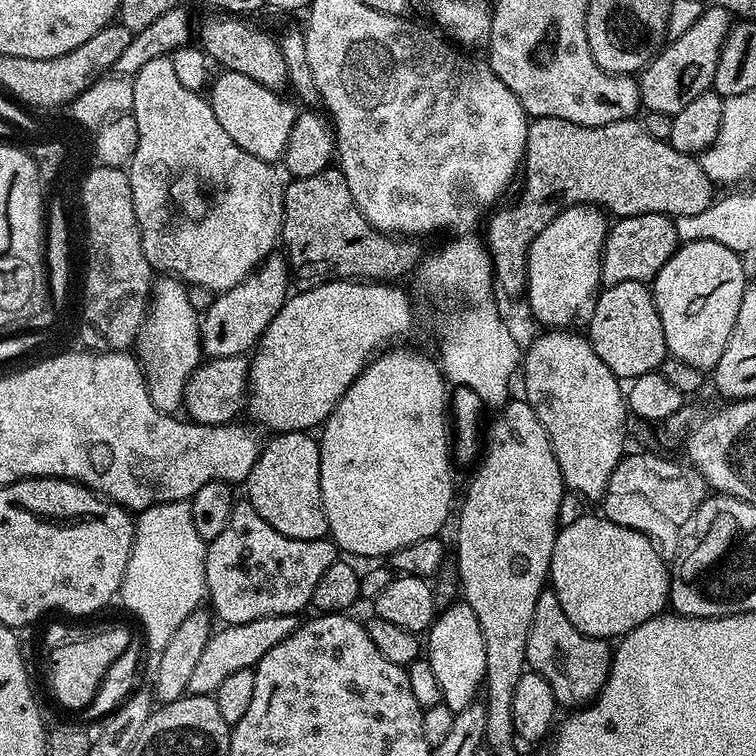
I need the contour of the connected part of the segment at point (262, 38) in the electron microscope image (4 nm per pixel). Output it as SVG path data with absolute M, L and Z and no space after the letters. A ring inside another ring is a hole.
M220 14L217 20L212 20L204 29L199 29L198 44L208 54L209 61L222 65L227 71L237 72L238 74L249 75L255 82L261 83L262 86L275 90L283 89L283 84L289 83L288 70L286 68L286 58L282 56L280 41L275 35L271 36L268 32L263 32L256 24L251 24L251 19L245 18L240 14Z

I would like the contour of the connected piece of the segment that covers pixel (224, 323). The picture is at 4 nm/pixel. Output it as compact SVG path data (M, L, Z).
M274 252L238 286L217 295L201 321L201 351L209 358L241 356L249 353L268 329L290 295L291 265L287 257Z

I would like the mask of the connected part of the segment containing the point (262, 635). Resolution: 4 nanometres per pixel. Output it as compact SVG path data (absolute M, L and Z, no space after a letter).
M295 615L267 616L266 618L258 618L254 622L242 622L241 624L230 624L221 627L221 632L213 631L206 642L205 649L202 650L202 656L195 663L194 670L191 671L187 691L193 696L207 696L215 693L216 688L222 686L222 682L226 682L226 678L230 678L230 674L234 674L234 670L255 669L256 663L269 650L274 650L274 646L278 646L278 642L290 638L290 634L294 634L296 627L298 627L298 620Z

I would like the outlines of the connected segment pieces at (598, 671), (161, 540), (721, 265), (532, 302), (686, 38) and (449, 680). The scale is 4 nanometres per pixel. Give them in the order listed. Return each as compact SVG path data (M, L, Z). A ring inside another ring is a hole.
M544 602L528 635L524 654L531 671L550 682L557 705L564 707L565 704L568 710L576 710L595 700L604 689L608 671L612 668L613 651L613 645L607 639L583 636L564 619L560 607L552 602Z
M189 501L166 502L143 509L134 524L132 553L122 578L119 599L140 619L148 640L161 650L188 615L206 600L204 554L206 542L194 530Z
M689 240L681 243L666 266L651 281L652 297L662 318L668 355L701 370L715 369L734 330L746 287L741 253L718 242Z
M591 204L564 206L553 215L552 221L534 238L526 261L526 297L532 316L548 330L580 330L590 322L596 299L601 294L600 263L608 237L610 220L601 209Z
M705 7L703 14L686 30L686 34L669 39L653 58L652 63L639 73L640 102L647 111L674 117L678 110L694 102L703 92L711 89L714 70L722 54L722 46L732 28L734 17L724 8Z
M452 602L448 608L439 613L433 620L431 628L426 633L426 660L428 656L428 668L432 671L432 676L436 679L436 684L440 687L439 699L450 711L454 713L466 710L466 706L477 703L479 694L482 692L484 675L486 674L486 642L482 638L482 626L478 626L478 617L474 615L474 610L463 602Z

